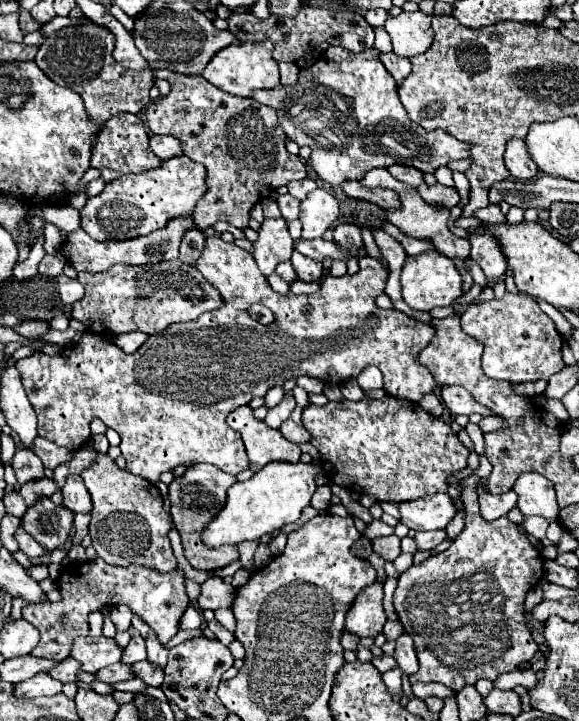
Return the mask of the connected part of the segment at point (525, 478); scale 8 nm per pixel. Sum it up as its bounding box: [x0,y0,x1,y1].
[513,472,559,522]

